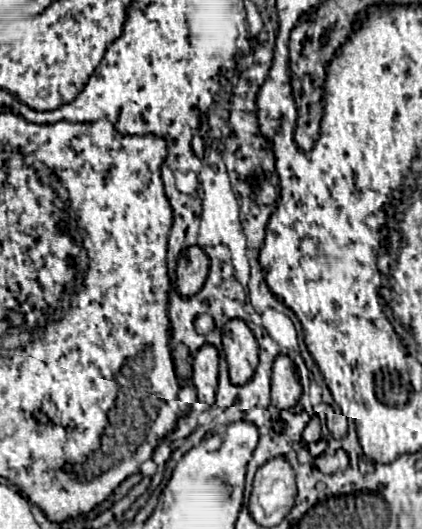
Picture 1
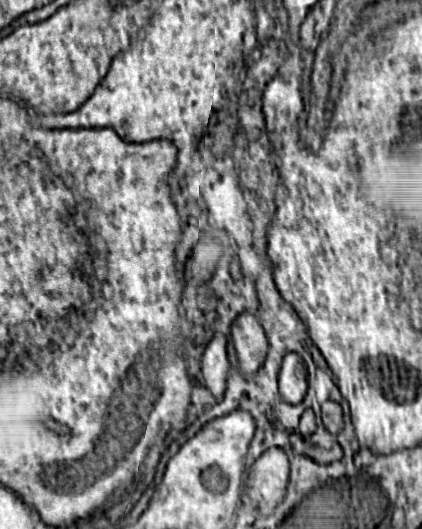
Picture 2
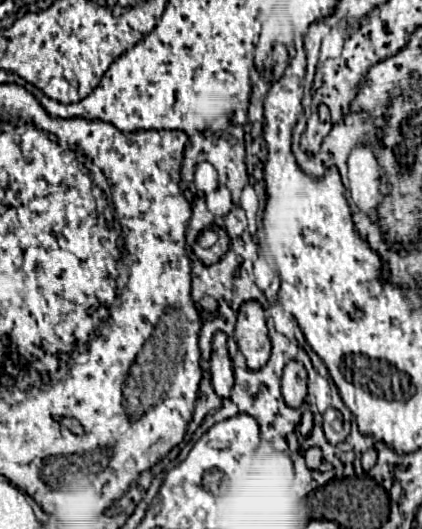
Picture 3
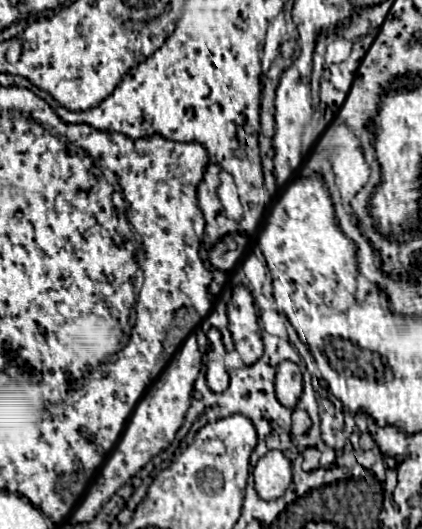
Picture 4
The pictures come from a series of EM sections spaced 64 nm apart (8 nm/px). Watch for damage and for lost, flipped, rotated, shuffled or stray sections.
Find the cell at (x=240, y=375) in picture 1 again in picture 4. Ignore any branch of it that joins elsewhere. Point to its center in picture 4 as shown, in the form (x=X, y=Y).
(x=243, y=325)

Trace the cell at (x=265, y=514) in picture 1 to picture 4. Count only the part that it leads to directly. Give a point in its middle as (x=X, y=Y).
(x=273, y=476)

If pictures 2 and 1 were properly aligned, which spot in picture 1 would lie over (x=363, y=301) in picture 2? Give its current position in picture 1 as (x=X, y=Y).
(x=356, y=305)

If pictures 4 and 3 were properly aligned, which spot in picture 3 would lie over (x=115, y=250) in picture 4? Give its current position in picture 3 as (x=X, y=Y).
(x=108, y=240)

